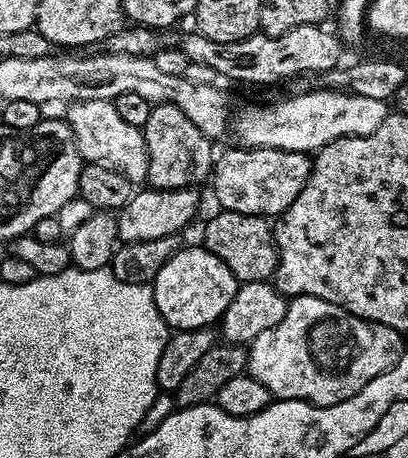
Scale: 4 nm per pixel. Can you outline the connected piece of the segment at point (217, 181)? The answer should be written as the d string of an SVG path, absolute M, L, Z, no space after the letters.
M234 147L216 156L209 185L215 188L218 208L228 213L278 218L301 195L301 189L311 174L312 158L306 153L288 149L253 149Z

